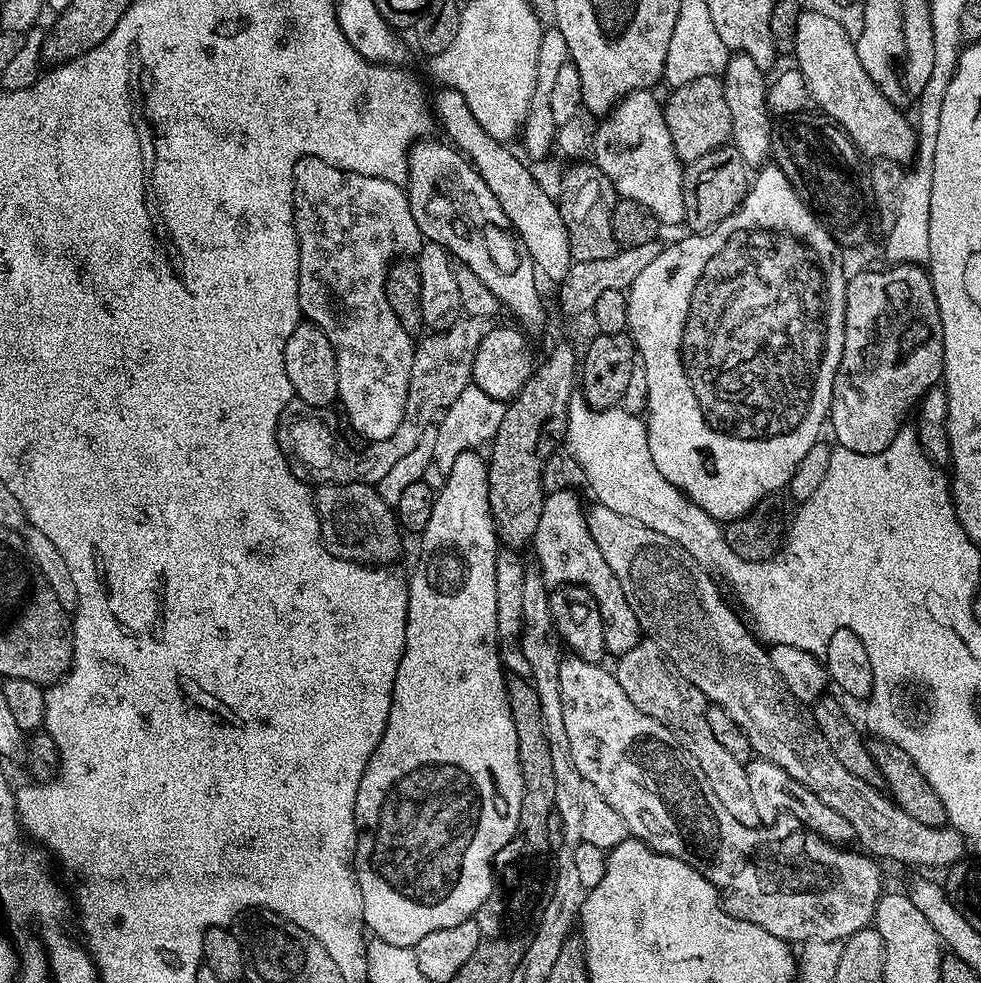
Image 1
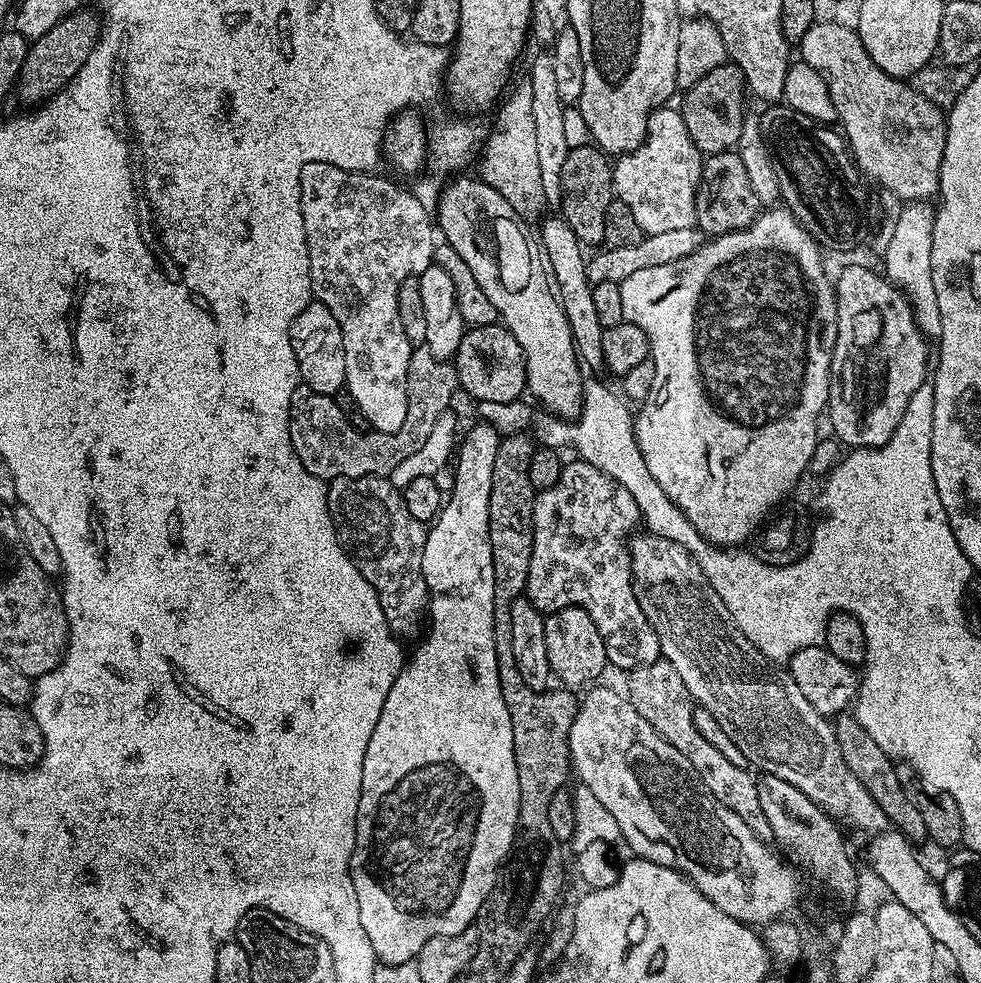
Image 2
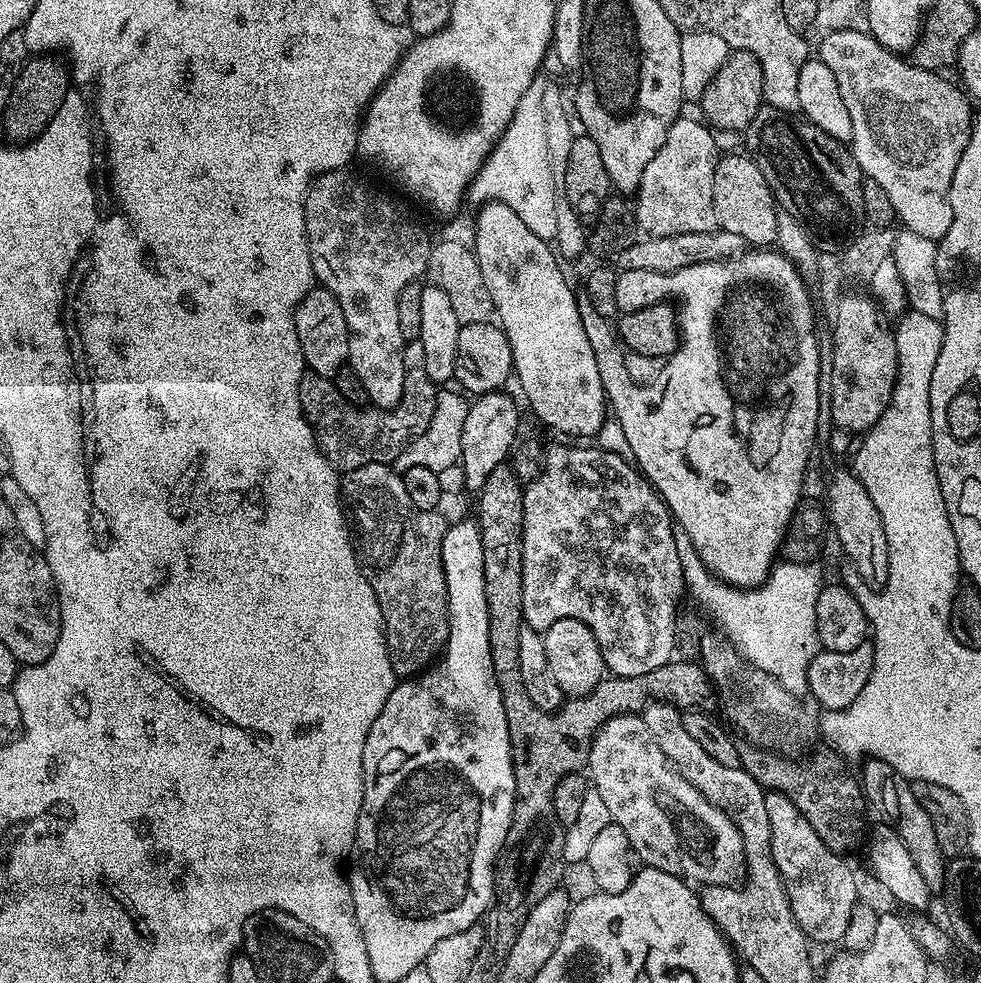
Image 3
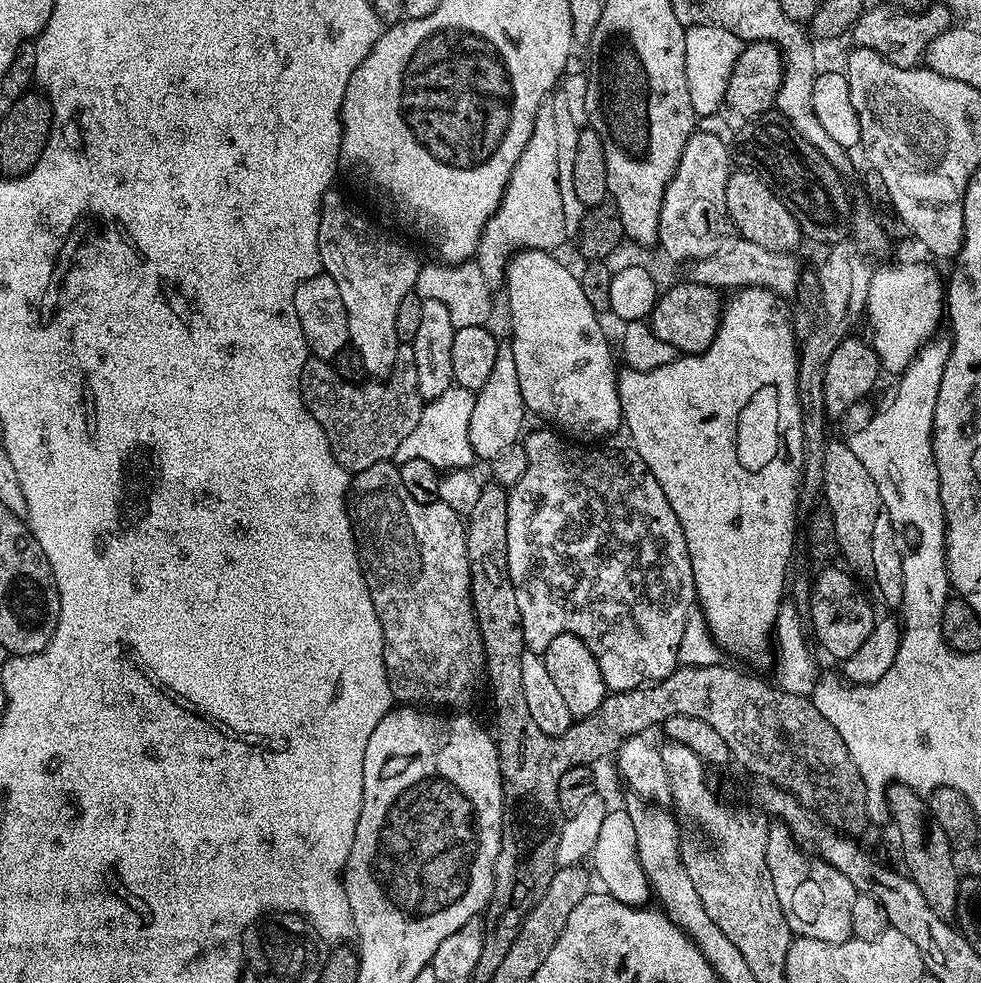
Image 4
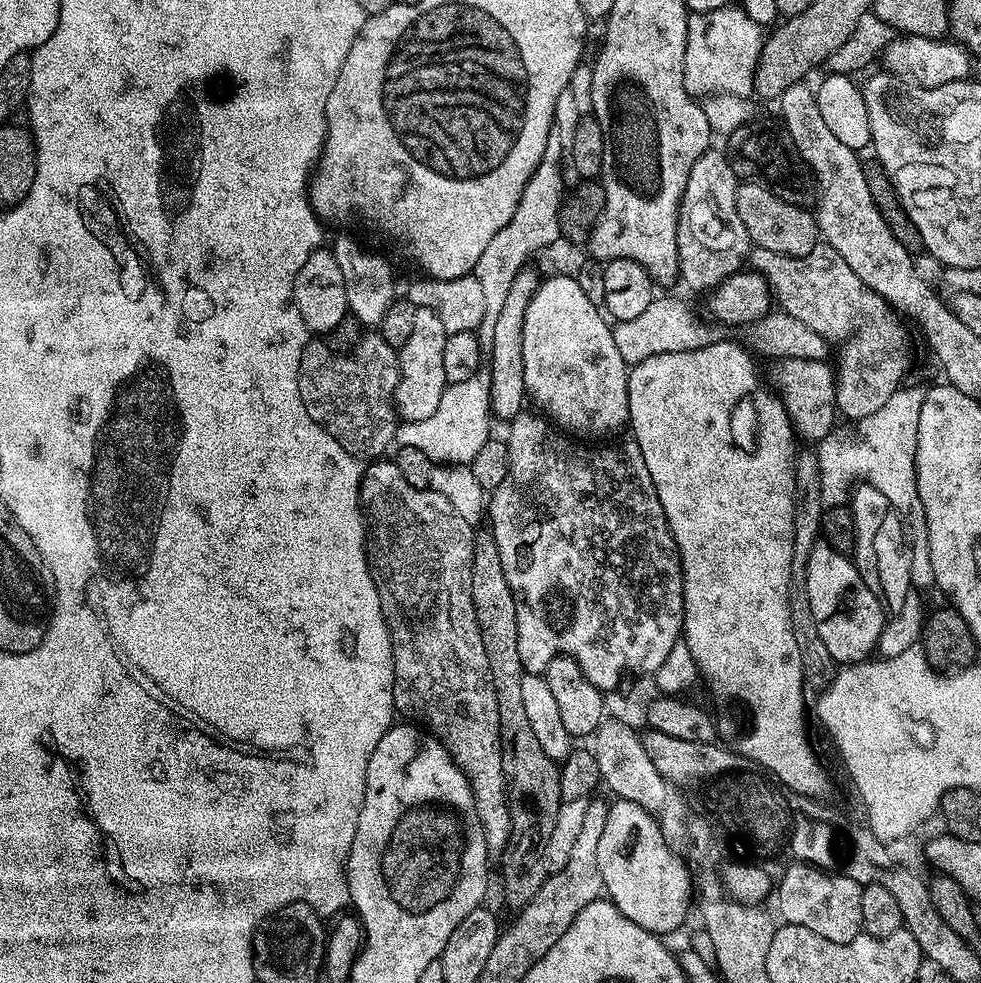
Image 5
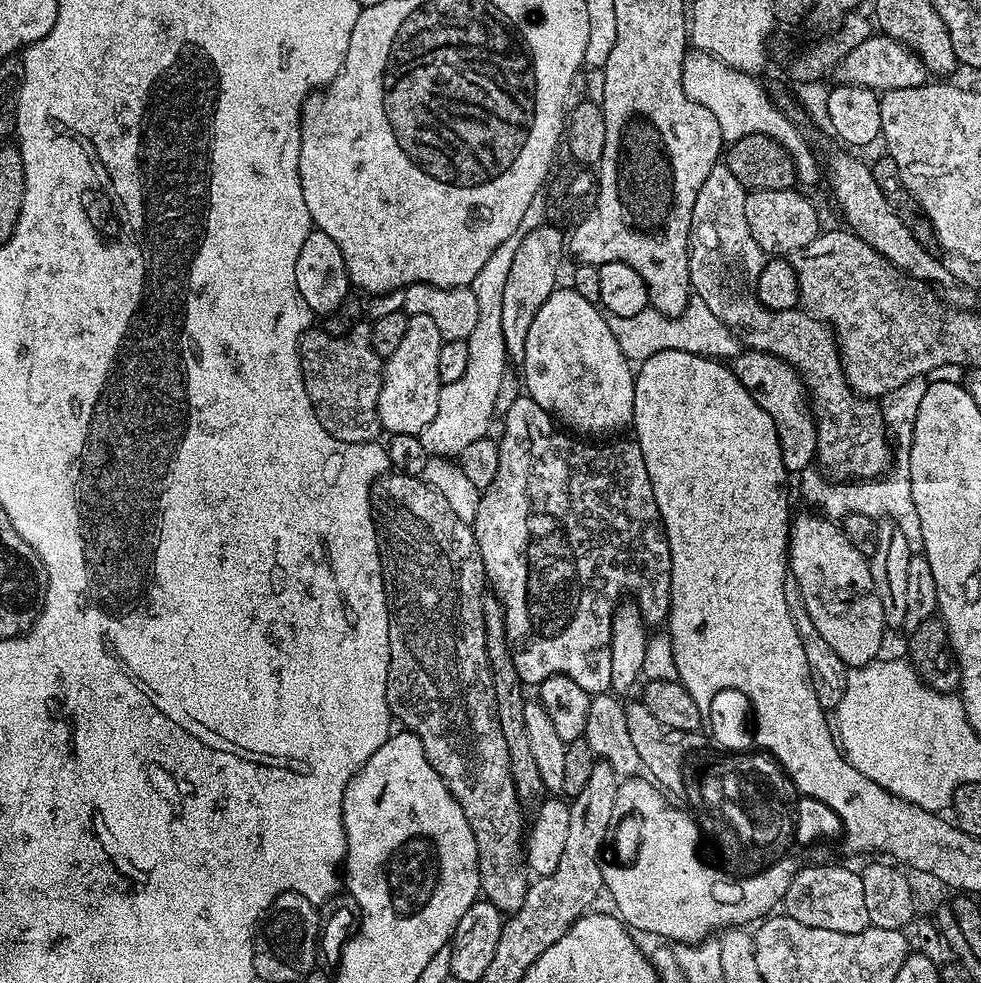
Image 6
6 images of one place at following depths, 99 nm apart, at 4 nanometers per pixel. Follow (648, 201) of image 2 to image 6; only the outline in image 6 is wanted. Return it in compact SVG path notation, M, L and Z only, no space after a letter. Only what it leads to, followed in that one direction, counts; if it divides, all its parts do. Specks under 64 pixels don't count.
M718 162L712 167L710 174L706 174L706 182L702 182L698 198L694 198L692 229L688 235L688 265L693 293L702 298L706 306L710 306L713 314L718 314L720 321L731 330L733 337L739 340L745 349L774 354L800 373L810 397L812 416L816 419L816 460L819 467L829 477L840 482L877 479L889 471L894 460L894 448L884 426L881 405L875 399L857 396L848 385L838 351L838 341L829 325L796 308L775 312L767 308L756 296L758 278L766 263L766 253L762 246L758 246L758 242L754 242L754 234L750 234L750 226L746 223L747 197L748 192L742 182L738 182L738 178L730 174L727 163Z

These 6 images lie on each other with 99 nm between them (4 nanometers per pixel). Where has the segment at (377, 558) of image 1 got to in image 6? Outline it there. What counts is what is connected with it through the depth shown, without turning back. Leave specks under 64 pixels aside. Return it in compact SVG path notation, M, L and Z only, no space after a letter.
M395 470L379 476L372 484L372 514L376 522L376 547L380 551L378 563L382 566L382 579L384 580L384 598L388 605L388 677L386 678L386 702L393 717L400 720L407 731L414 733L422 742L422 750L426 750L426 758L434 770L446 782L450 794L462 806L466 814L466 822L474 830L474 838L478 842L478 870L480 871L480 891L483 899L489 900L498 910L505 914L517 912L523 904L526 904L526 894L530 883L530 872L526 867L526 816L522 811L522 805L518 794L512 770L510 768L510 754L506 746L506 738L502 736L502 726L498 722L498 710L494 702L494 682L490 662L486 654L486 626L482 616L482 606L486 595L486 577L484 575L484 563L482 554L478 550L476 536L472 532L472 526L462 522L454 510L450 510L450 502L435 488L430 487L421 477L405 476L403 472Z

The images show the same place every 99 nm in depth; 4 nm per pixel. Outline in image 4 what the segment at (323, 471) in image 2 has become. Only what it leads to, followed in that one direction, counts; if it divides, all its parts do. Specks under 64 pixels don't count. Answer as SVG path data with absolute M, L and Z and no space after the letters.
M400 345L392 375L383 382L351 384L332 366L327 360L308 359L302 366L300 393L304 407L332 444L334 458L352 474L366 470L366 466L374 466L374 462L391 461L402 438L406 438L418 424L418 418L422 418L426 403L418 390L418 370L414 366L412 345Z

